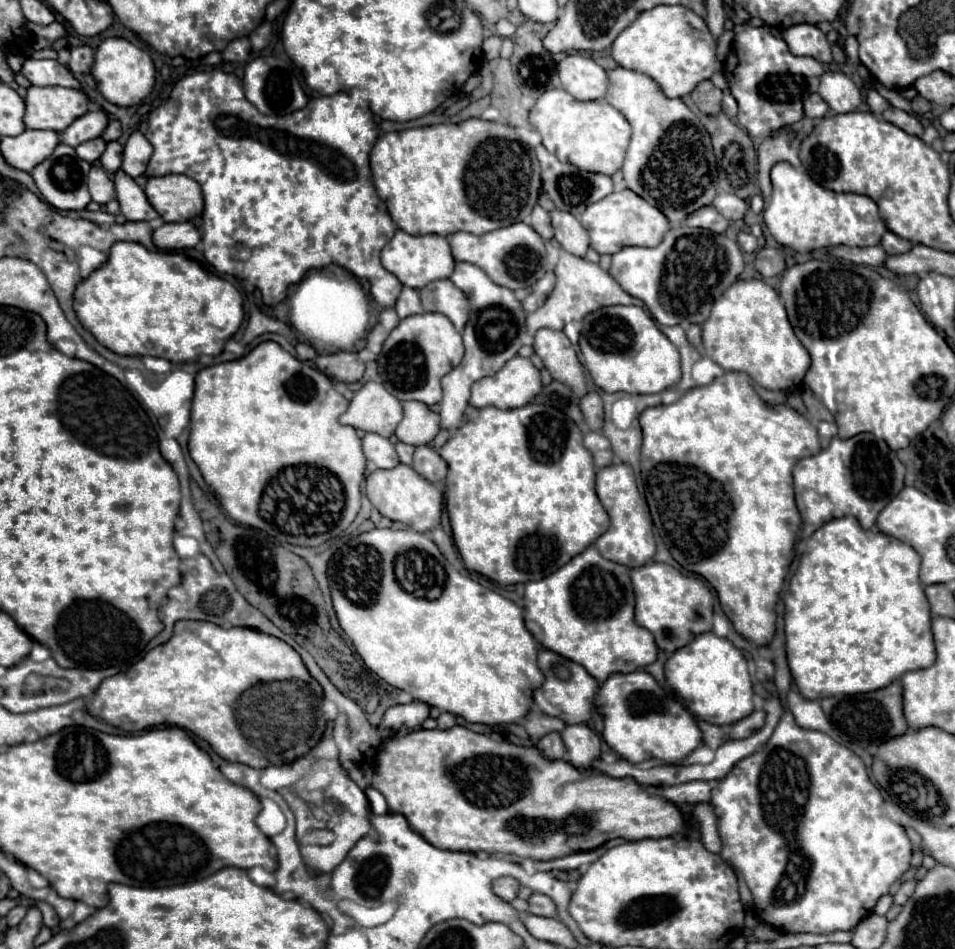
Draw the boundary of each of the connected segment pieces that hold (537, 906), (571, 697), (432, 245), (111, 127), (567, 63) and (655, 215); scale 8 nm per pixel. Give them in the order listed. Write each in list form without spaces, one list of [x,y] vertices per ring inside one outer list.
[[[532,894],[528,898],[528,912],[536,916],[556,916],[554,902],[544,894]]]
[[[538,646],[538,666],[542,670],[542,674],[546,676],[544,680],[544,688],[534,688],[532,690],[532,698],[534,704],[548,716],[556,716],[562,718],[566,724],[592,724],[592,712],[594,708],[594,696],[600,688],[600,684],[586,672],[584,666],[552,652],[546,650],[542,646]]]
[[[402,230],[394,234],[394,238],[386,244],[386,248],[380,254],[382,266],[392,272],[404,286],[408,288],[424,288],[426,284],[442,278],[450,278],[450,272],[454,272],[454,258],[450,254],[450,244],[444,236],[438,234],[426,234],[426,236],[412,236]]]
[[[110,118],[110,120],[108,120],[108,126],[106,126],[104,132],[102,132],[102,138],[104,138],[106,142],[110,142],[110,140],[118,140],[120,134],[122,134],[122,130],[120,130],[120,120]]]
[[[570,54],[564,60],[556,63],[556,88],[550,90],[566,90],[570,92],[576,100],[600,100],[606,96],[606,70],[602,66],[598,66],[592,58],[588,56],[580,56],[580,54]]]
[[[630,190],[612,192],[610,196],[590,204],[582,212],[580,222],[588,230],[590,246],[598,254],[614,254],[624,246],[658,246],[662,242],[662,236],[670,230],[668,218]]]

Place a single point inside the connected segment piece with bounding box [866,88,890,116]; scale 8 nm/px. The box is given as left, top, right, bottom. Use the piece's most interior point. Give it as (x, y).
(877, 104)

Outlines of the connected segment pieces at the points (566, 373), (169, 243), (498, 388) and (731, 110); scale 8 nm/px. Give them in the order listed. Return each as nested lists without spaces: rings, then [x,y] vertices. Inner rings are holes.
[[[548,328],[538,330],[534,336],[534,352],[540,356],[554,380],[570,386],[576,396],[588,392],[584,368],[564,332]]]
[[[166,222],[154,230],[154,244],[162,250],[186,250],[200,242],[200,232],[192,222]]]
[[[514,356],[500,372],[472,384],[470,404],[476,408],[520,408],[542,390],[540,372],[530,358]]]
[[[727,88],[724,90],[724,97],[722,101],[722,111],[727,114],[737,114],[738,105],[735,98],[732,96],[730,89]]]

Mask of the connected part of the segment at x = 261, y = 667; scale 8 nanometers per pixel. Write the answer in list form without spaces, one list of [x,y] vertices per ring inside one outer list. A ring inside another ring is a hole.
[[[180,620],[180,622],[176,622],[174,634],[172,634],[172,638],[166,644],[160,644],[154,650],[150,650],[132,668],[128,668],[128,670],[124,670],[124,672],[120,672],[116,676],[106,678],[98,686],[96,694],[90,698],[88,710],[96,718],[100,716],[100,720],[104,720],[108,724],[114,724],[114,726],[118,726],[118,728],[122,728],[126,732],[140,732],[140,730],[146,730],[146,728],[152,728],[152,726],[160,726],[160,724],[184,728],[184,730],[196,734],[198,738],[206,740],[220,758],[224,758],[228,762],[240,762],[240,764],[246,764],[246,766],[252,766],[252,768],[284,766],[284,764],[294,762],[296,758],[308,754],[320,742],[320,738],[324,734],[324,728],[326,728],[326,718],[322,714],[322,686],[310,676],[310,672],[308,672],[306,664],[302,662],[300,654],[290,644],[282,642],[280,638],[274,638],[274,636],[268,636],[264,632],[258,632],[254,628],[222,628],[222,626],[204,622],[204,620]]]

